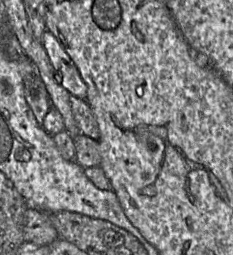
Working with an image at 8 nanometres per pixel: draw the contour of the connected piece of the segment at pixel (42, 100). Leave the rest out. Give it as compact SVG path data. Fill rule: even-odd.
M26 66L23 72L24 95L38 124L42 126L53 104L37 67Z

